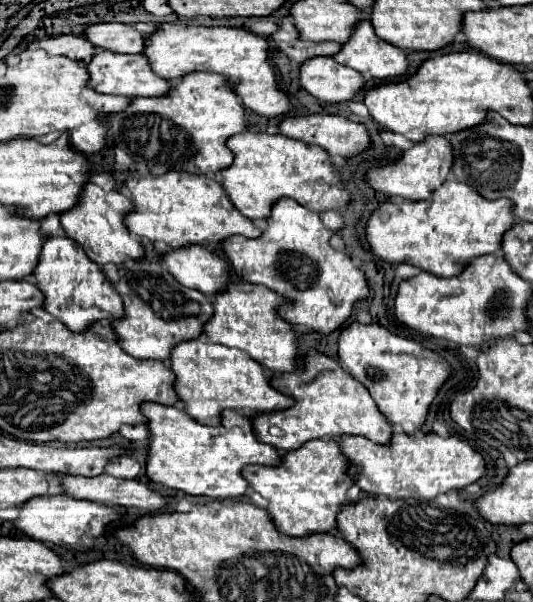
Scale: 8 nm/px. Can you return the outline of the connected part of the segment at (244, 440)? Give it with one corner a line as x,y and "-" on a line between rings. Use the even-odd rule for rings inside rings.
143,403
141,409
143,409
143,415
149,419
147,427
151,431
147,477
169,489
185,491
187,495
211,497
211,499
239,499
247,495
247,487
249,487
249,483
243,479
245,465
279,465
281,463
281,455
271,445
265,445
259,439
255,439
251,419
237,411
223,411
221,425
209,427
209,425
197,423
187,411
177,409
177,407
167,407
159,403

